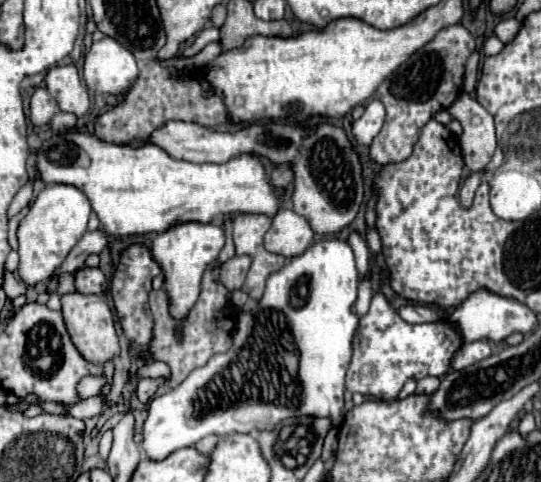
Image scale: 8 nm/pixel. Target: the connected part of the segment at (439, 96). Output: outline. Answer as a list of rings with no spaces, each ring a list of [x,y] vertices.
[[[450,25],[436,33],[436,37],[422,49],[412,53],[384,83],[378,87],[376,97],[386,107],[386,121],[382,131],[370,145],[370,157],[380,163],[398,163],[412,153],[412,145],[426,121],[440,109],[448,109],[462,93],[464,67],[476,49],[474,37],[462,25]]]

